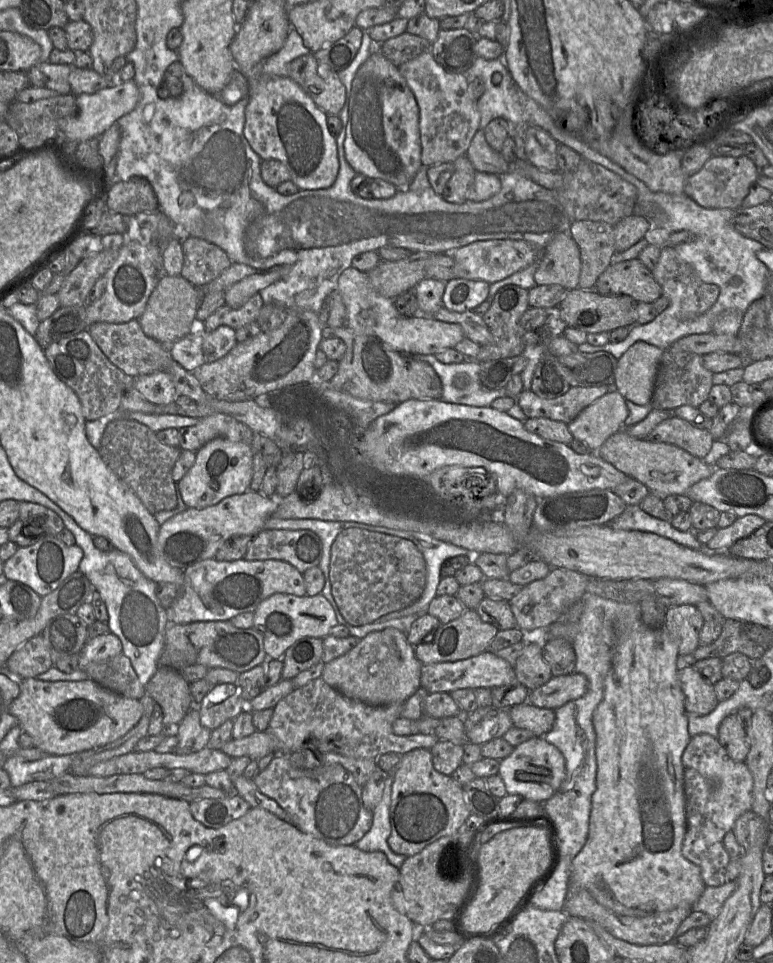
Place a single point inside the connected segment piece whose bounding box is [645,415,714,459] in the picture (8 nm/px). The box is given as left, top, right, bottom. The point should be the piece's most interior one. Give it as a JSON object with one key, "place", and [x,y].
{"place":[674,430]}

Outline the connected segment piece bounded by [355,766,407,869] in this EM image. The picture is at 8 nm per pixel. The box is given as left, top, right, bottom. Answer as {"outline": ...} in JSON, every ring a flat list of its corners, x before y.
{"outline":[[395,766,390,772,387,772,388,776,385,781,381,801,373,810,372,826,370,830,356,842,355,847,364,852,381,851,386,855,390,864,400,869,407,857,394,853,387,843,391,833,389,811,392,783,396,769,397,767]]}

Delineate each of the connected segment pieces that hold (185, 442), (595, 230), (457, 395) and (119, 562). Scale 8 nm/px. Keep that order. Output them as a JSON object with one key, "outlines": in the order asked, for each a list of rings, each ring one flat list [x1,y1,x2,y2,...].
{"outlines":[[[216,413,200,418,194,426,178,429,179,448,196,453,215,438,244,443,251,447,254,431,235,418]],[[576,220,571,222,568,232,580,250,578,287,594,289,600,274,613,263,614,225,602,221]],[[403,354,404,356,430,364,442,382,441,400,461,405,488,407,500,397,509,396,506,388,487,390,480,384,480,363,466,360,457,364,444,364,435,355]],[[71,517,72,533,84,552,79,564,82,572,101,594,106,603,110,632,122,642,122,653,127,656,144,687,159,668,158,660,165,645,165,633,168,626,166,609,156,595,157,583,147,578,124,552,114,548,104,552,96,548,93,536,83,530]]]}

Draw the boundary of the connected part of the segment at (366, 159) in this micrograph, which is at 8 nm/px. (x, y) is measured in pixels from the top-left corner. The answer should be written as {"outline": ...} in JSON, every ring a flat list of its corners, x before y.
{"outline":[[381,51,370,54,352,81,344,150,348,163,357,174,369,179,383,179,398,189,407,188,422,167,419,107,398,67]]}

